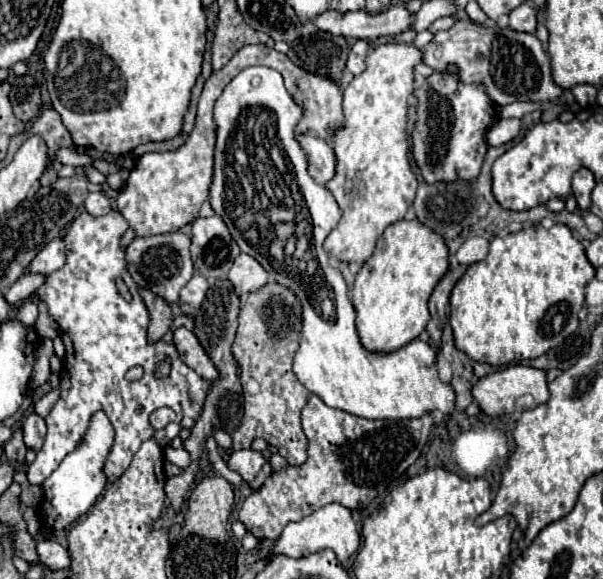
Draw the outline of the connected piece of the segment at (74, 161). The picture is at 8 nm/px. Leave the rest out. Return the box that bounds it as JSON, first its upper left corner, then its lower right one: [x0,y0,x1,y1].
[53,149,91,167]

